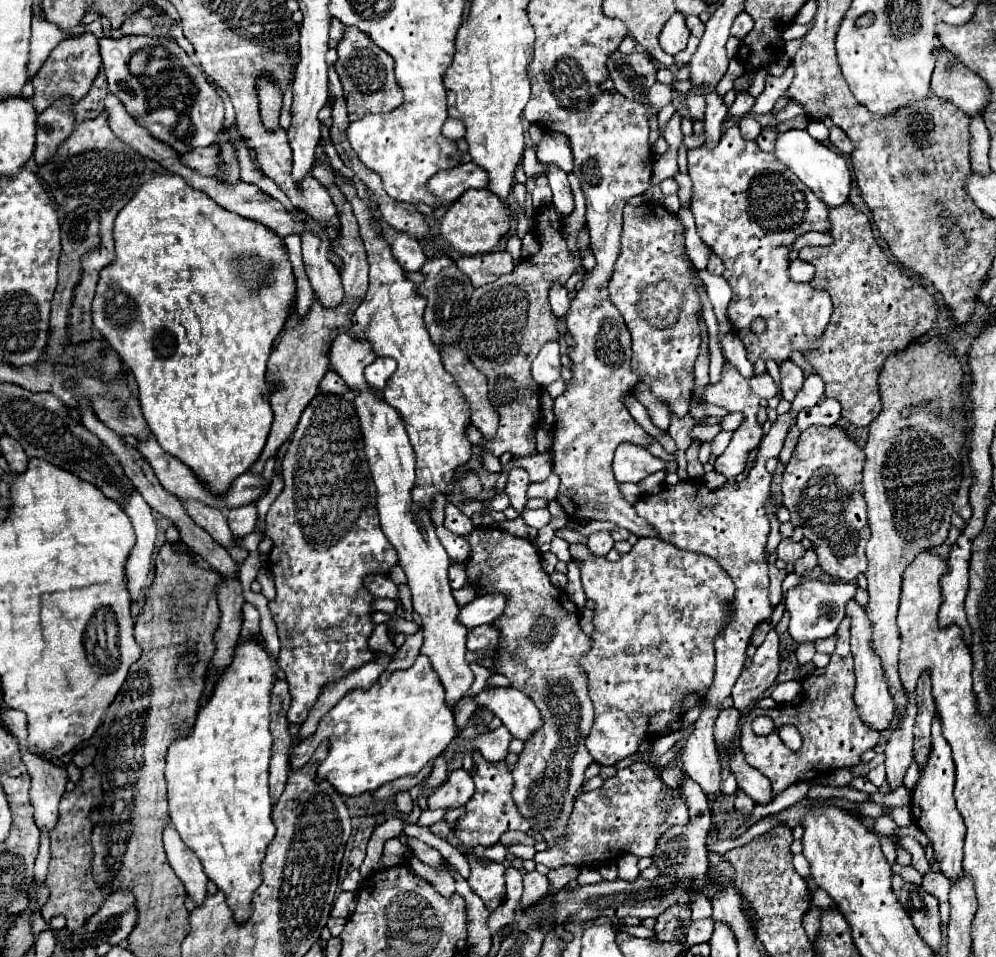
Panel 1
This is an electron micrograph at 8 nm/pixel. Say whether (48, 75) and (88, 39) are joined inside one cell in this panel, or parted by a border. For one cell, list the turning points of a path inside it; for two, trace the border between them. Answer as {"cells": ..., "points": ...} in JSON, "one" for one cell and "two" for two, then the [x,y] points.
{"cells":"one","points":[[74,66],[87,54]]}

